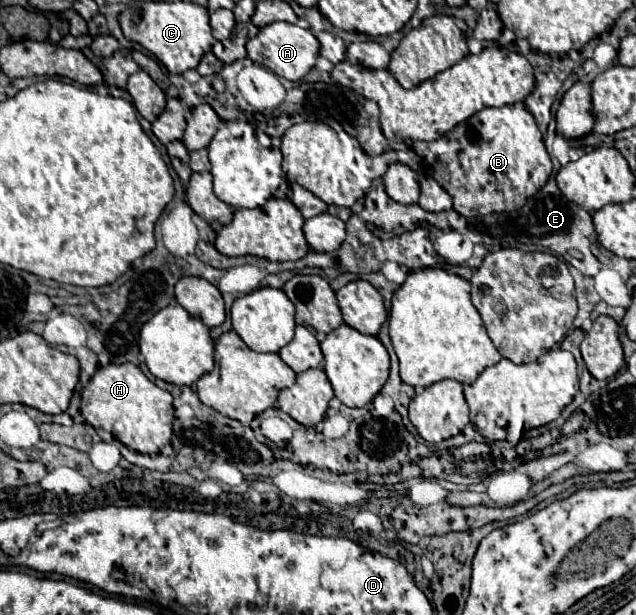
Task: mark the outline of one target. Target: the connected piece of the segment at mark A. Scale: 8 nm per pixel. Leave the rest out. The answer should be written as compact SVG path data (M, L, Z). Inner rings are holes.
M273 22L263 26L259 34L247 42L247 56L253 62L269 68L277 76L283 76L287 80L301 80L315 66L315 60L319 56L319 42L311 34L311 30L299 28L289 22Z

